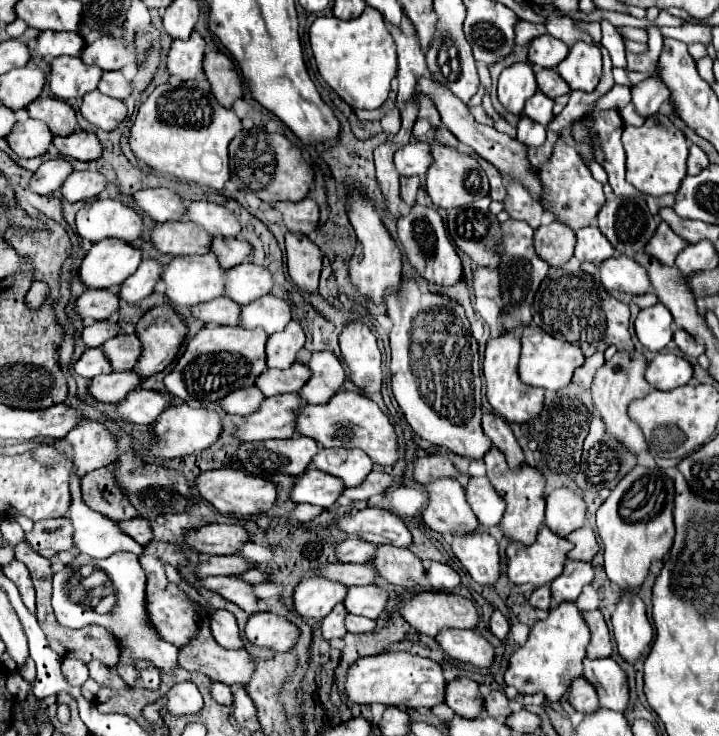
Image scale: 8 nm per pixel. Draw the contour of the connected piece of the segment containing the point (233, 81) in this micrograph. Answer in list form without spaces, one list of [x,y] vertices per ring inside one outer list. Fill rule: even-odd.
[[[207,51],[203,57],[203,71],[211,85],[211,93],[221,107],[231,107],[233,101],[243,95],[241,79],[225,53]]]

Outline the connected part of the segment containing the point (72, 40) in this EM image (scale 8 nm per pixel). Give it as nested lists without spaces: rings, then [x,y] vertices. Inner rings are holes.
[[[43,31],[35,39],[35,57],[43,57],[45,61],[55,59],[59,55],[81,55],[83,39],[79,33],[57,33],[57,31]]]

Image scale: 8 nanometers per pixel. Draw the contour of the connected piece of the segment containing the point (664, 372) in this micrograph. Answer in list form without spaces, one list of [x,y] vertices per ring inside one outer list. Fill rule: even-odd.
[[[659,353],[653,361],[647,363],[645,379],[653,389],[671,391],[675,387],[687,385],[693,377],[693,367],[687,359],[671,353]]]

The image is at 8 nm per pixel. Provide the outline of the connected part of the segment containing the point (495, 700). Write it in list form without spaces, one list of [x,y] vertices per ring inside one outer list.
[[[493,691],[493,693],[485,695],[483,707],[491,717],[497,717],[497,719],[505,719],[511,713],[509,701],[507,701],[505,693],[501,693],[501,691]]]

